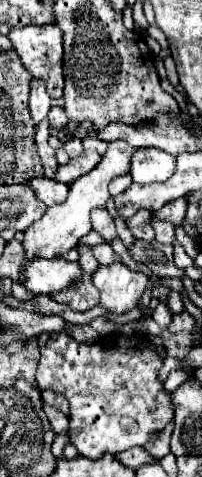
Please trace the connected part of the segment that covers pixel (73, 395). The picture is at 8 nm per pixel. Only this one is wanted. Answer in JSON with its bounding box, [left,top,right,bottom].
[36,333,174,459]

